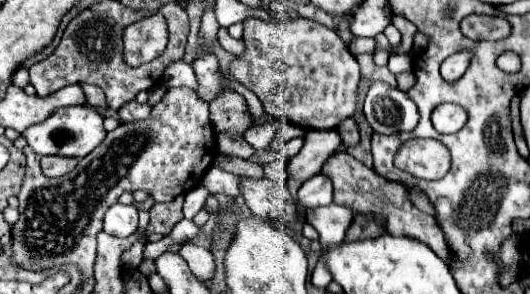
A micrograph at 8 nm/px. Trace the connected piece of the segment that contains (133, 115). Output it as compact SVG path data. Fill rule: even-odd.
M127 101L117 113L119 113L119 119L121 119L123 123L127 123L127 121L135 121L135 119L147 117L149 111L151 111L149 105L141 105L141 103L137 103L137 101Z

